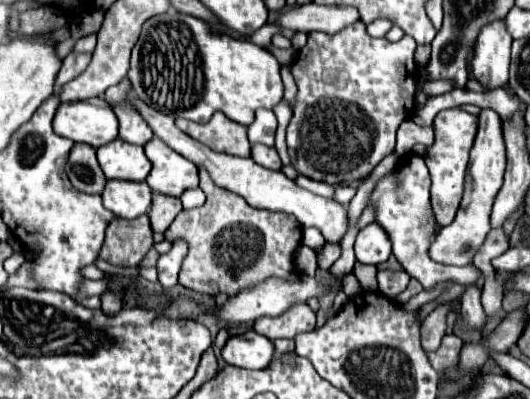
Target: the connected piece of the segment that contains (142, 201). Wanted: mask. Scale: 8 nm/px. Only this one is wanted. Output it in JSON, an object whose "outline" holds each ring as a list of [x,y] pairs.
{"outline":[[[108,180],[102,192],[104,208],[114,212],[118,218],[138,218],[148,214],[152,206],[152,190],[146,182]]]}

